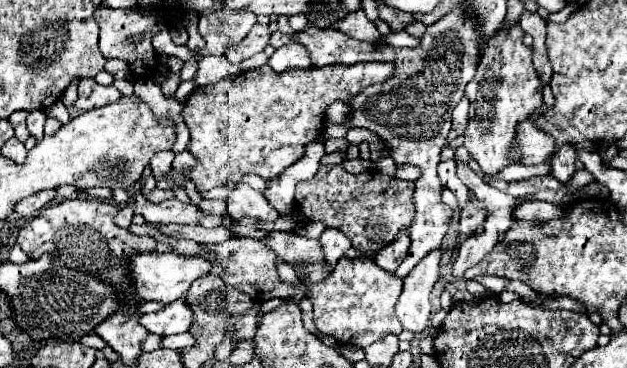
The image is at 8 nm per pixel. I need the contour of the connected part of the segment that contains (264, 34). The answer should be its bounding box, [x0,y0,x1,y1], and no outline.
[226,24,270,64]

